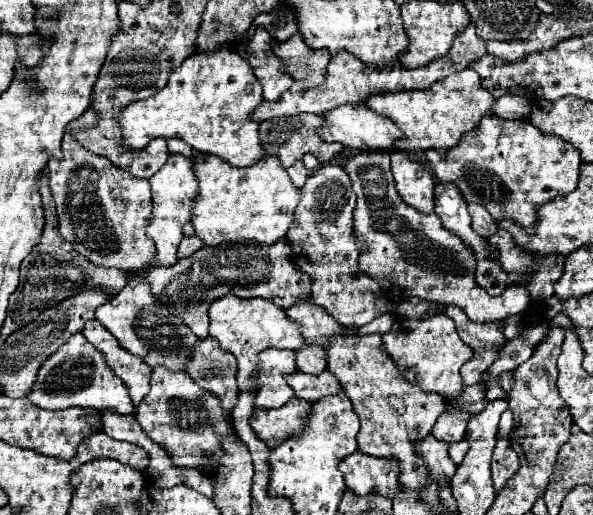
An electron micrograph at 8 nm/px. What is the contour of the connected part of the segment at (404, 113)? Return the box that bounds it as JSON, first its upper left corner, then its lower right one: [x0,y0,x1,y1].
[366,68,494,158]

